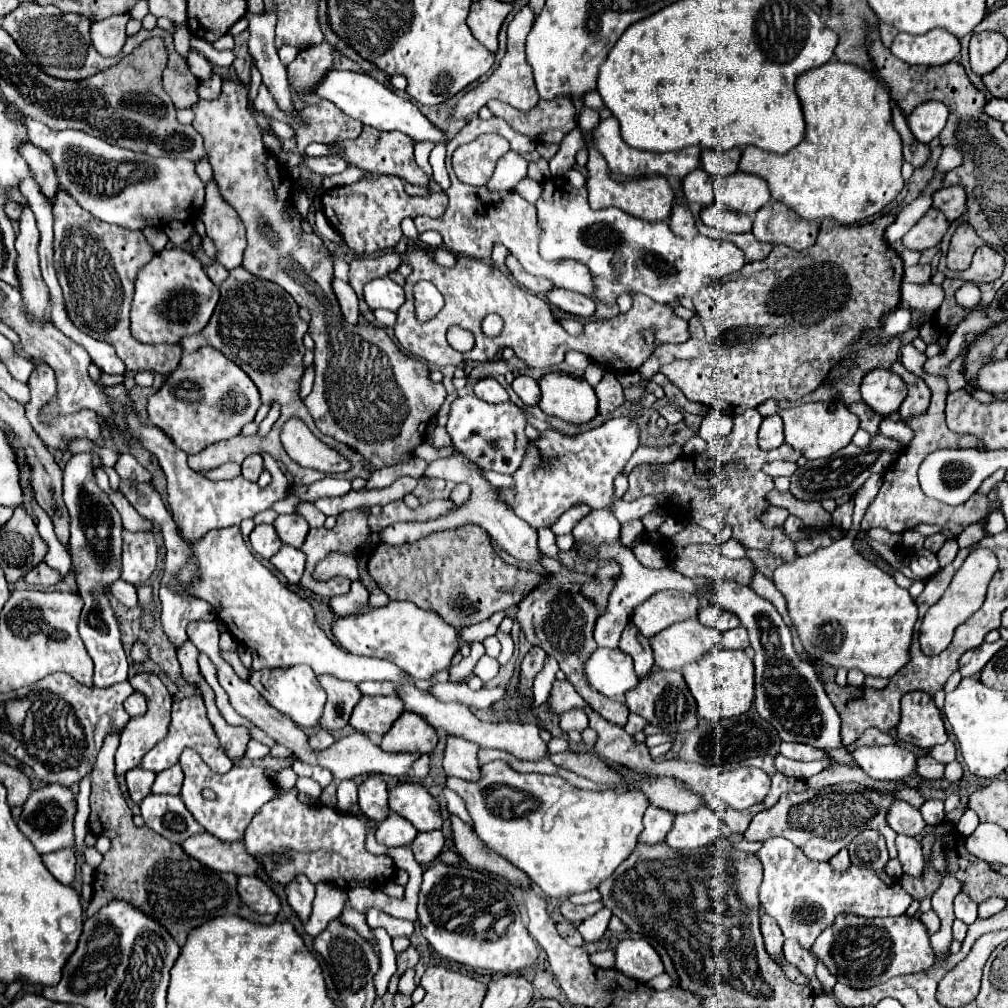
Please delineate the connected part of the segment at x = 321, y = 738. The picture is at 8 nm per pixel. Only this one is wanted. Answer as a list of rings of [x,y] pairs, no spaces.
[[[321,729],[321,731],[317,731],[317,733],[313,733],[313,735],[309,737],[309,745],[311,745],[313,749],[327,749],[327,747],[331,747],[333,743],[335,743],[333,735],[331,735],[329,731],[325,731],[325,729]]]

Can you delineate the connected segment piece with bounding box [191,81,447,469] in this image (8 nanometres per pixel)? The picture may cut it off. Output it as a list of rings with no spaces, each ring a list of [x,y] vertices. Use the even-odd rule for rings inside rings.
[[[223,81],[223,91],[219,99],[201,99],[191,109],[195,113],[193,127],[197,129],[197,133],[201,133],[205,141],[205,151],[209,155],[209,163],[219,185],[219,193],[239,213],[247,229],[247,247],[241,265],[249,273],[283,287],[287,293],[291,293],[297,305],[307,307],[311,313],[307,333],[315,341],[315,385],[313,391],[303,399],[303,403],[315,419],[315,425],[321,429],[321,433],[357,449],[371,463],[373,469],[397,465],[409,447],[417,447],[419,443],[423,443],[429,421],[433,419],[433,415],[437,415],[441,403],[447,397],[445,387],[441,383],[431,383],[425,363],[401,353],[399,347],[387,337],[385,329],[373,327],[373,333],[369,333],[345,323],[337,297],[331,291],[333,263],[327,259],[329,251],[317,235],[309,235],[303,231],[299,219],[283,219],[293,185],[283,175],[283,167],[277,163],[273,153],[263,145],[261,129],[247,107],[247,87],[239,81]],[[271,175],[281,181],[279,187],[273,185]]]

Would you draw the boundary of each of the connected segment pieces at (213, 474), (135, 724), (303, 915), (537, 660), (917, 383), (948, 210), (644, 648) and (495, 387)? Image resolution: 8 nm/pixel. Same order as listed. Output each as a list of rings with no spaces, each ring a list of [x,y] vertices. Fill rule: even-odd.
[[[225,463],[221,467],[215,467],[215,469],[209,469],[209,471],[203,471],[203,475],[211,481],[223,481],[223,479],[235,479],[241,475],[241,465],[237,463]]]
[[[137,673],[129,679],[133,689],[141,691],[147,699],[147,713],[143,717],[135,717],[135,719],[129,719],[127,727],[121,731],[121,745],[117,749],[117,755],[115,755],[115,773],[117,775],[125,775],[129,769],[137,767],[143,759],[143,755],[147,751],[151,751],[157,741],[163,739],[163,735],[167,735],[167,729],[169,729],[169,721],[171,721],[171,703],[173,703],[173,697],[171,693],[167,691],[167,687],[161,683],[161,679],[155,675],[155,673]]]
[[[297,875],[293,879],[293,883],[289,883],[285,887],[287,893],[287,901],[293,907],[293,911],[299,915],[299,919],[305,923],[311,915],[311,903],[315,897],[315,885],[305,877],[305,875]]]
[[[531,647],[531,651],[525,655],[521,663],[521,679],[519,679],[519,693],[521,697],[531,697],[531,687],[535,675],[543,669],[547,653],[541,647]]]
[[[899,361],[891,367],[891,371],[897,373],[897,375],[907,383],[907,391],[909,391],[907,399],[903,401],[903,405],[901,405],[901,409],[899,409],[901,421],[905,421],[905,419],[911,417],[911,415],[925,413],[927,407],[929,407],[929,399],[931,399],[931,391],[929,391],[929,387],[925,385],[925,381],[923,381],[921,377],[917,377],[917,375],[909,373],[909,371],[903,367],[903,363],[899,363]]]
[[[959,185],[945,187],[933,195],[933,207],[943,211],[947,219],[955,221],[967,211],[967,193]]]
[[[629,623],[625,627],[625,631],[621,633],[619,647],[627,655],[631,655],[631,659],[635,663],[635,673],[637,673],[639,679],[643,679],[651,673],[651,669],[653,669],[653,649],[649,645],[649,639],[645,639],[633,623]]]
[[[487,377],[487,379],[479,379],[475,383],[475,395],[487,403],[503,403],[509,401],[507,391],[501,387],[499,381]]]

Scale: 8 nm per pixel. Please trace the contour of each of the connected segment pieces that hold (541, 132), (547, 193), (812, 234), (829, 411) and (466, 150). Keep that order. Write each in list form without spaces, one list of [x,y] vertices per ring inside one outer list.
[[[571,97],[539,101],[531,111],[519,111],[503,101],[487,103],[495,117],[505,119],[515,131],[537,143],[561,143],[577,127],[577,111]]]
[[[563,177],[543,181],[543,193],[535,207],[541,229],[539,255],[551,261],[573,259],[585,263],[595,281],[595,299],[601,303],[611,307],[621,293],[641,293],[669,305],[685,295],[685,287],[669,269],[681,257],[685,241],[671,233],[665,221],[643,221],[619,209],[593,211],[587,203],[587,189],[575,189]]]
[[[769,201],[753,217],[753,231],[759,241],[783,243],[797,251],[807,249],[819,235],[819,221],[805,221],[779,201]]]
[[[805,403],[799,407],[791,407],[781,413],[785,423],[785,443],[791,445],[807,459],[825,459],[831,457],[835,451],[847,447],[851,437],[859,429],[859,417],[853,415],[845,403]]]
[[[481,135],[479,139],[461,145],[451,159],[451,167],[461,183],[481,187],[487,185],[495,171],[497,159],[509,151],[509,143],[499,135]]]

